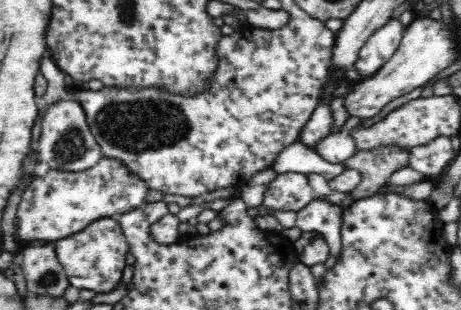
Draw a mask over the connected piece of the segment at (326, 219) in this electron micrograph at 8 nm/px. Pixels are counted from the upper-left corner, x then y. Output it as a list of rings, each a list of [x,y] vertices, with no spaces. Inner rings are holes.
[[[312,200],[297,211],[296,226],[304,232],[316,232],[327,241],[330,254],[334,257],[341,252],[340,235],[343,220],[342,207],[331,201]]]

